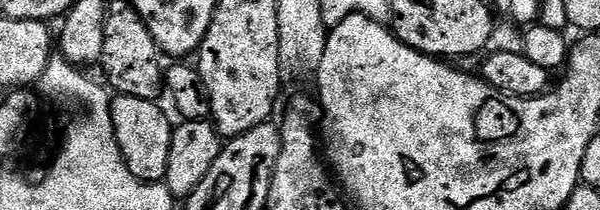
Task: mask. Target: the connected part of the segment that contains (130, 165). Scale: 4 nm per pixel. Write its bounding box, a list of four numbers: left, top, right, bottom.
[111,94,174,184]

